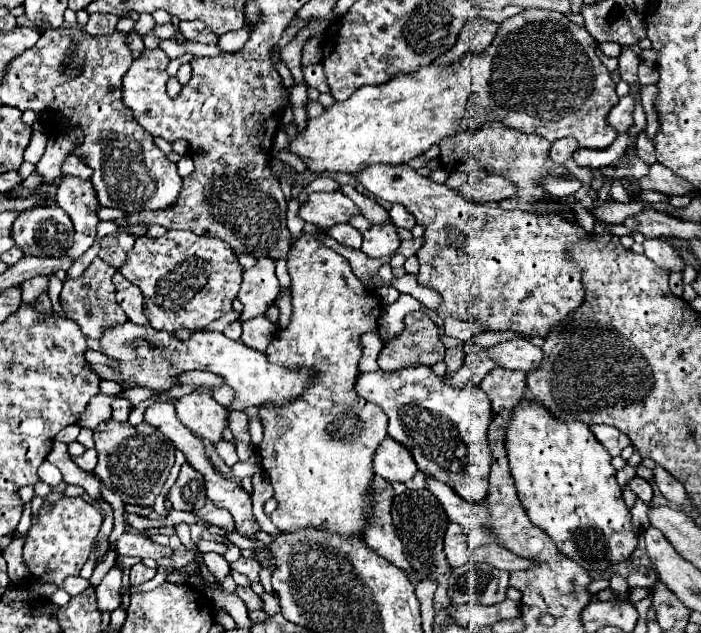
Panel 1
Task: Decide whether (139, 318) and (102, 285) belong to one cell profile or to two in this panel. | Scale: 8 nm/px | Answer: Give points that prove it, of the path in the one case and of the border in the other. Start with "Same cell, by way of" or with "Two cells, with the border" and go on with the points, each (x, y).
Two cells, with the border (116, 270), (116, 274), (113, 276), (116, 301), (124, 310), (128, 321)

